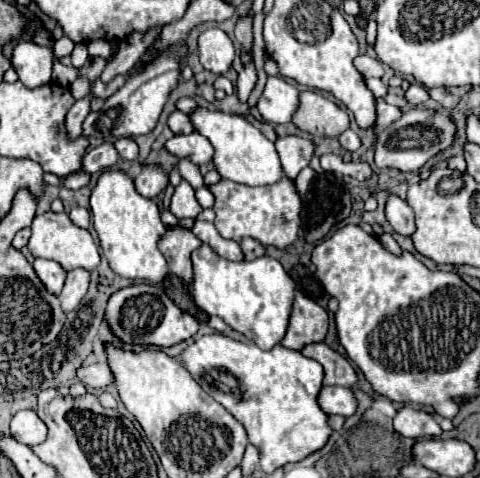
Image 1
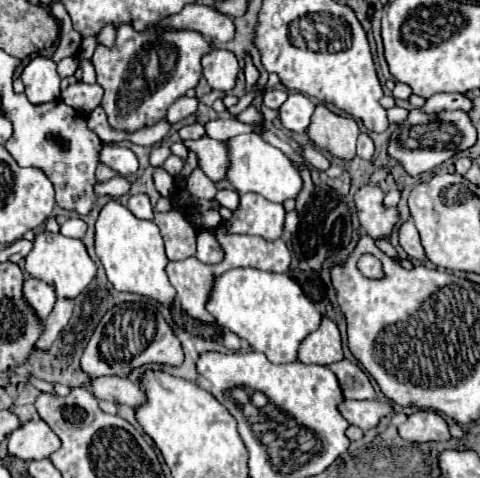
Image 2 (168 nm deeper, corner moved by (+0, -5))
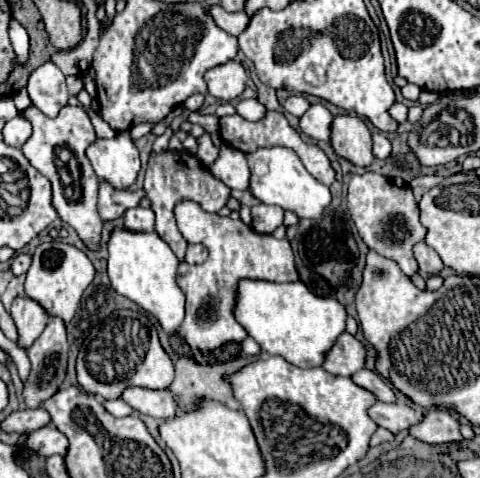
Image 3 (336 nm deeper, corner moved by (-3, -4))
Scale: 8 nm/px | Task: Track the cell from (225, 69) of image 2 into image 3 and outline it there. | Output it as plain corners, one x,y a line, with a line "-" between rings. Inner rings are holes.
230,60
226,64
210,68
204,78
208,84
208,92
222,102
236,100
242,94
248,80
246,70
238,60

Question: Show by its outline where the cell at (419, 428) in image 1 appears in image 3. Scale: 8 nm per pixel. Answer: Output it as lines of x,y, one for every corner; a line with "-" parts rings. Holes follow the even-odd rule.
446,410
426,412
424,420
420,424
414,424
408,432
416,440
422,440
428,444
444,444
444,442
460,442
462,440
456,418

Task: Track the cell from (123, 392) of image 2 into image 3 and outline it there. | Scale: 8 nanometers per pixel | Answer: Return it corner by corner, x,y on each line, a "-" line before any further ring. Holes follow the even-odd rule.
126,388
124,396
120,396
128,406
132,406
136,412
168,420
178,412
178,404
174,402
172,394
168,390
148,390
148,388

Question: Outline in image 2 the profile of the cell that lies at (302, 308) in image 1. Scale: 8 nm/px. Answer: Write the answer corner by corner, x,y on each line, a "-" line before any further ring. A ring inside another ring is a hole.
323,317
321,329
317,333
311,333
299,349
299,361
309,363
309,365
333,365
337,361
345,359
343,357
343,345
341,345
341,335
337,325

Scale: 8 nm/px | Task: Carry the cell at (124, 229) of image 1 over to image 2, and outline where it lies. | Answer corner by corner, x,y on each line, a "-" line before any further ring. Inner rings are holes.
111,201
101,209
95,229
95,251
107,271
111,285
117,291
137,293
159,301
165,307
171,307
175,301
175,289
173,285
169,285
169,279
165,275
169,259
165,255
163,237
157,225
153,221
137,221
137,217
129,213
129,209

